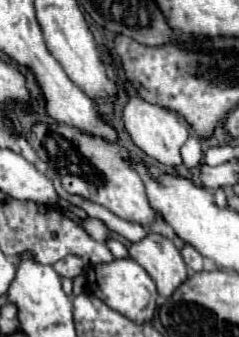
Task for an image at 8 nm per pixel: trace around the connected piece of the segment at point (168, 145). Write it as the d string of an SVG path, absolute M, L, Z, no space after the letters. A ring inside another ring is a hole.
M130 98L130 102L124 106L124 126L130 132L134 144L146 152L146 156L154 158L156 162L160 162L162 166L182 166L182 156L180 156L180 148L182 144L188 140L190 132L186 122L172 110L150 104L142 98Z

